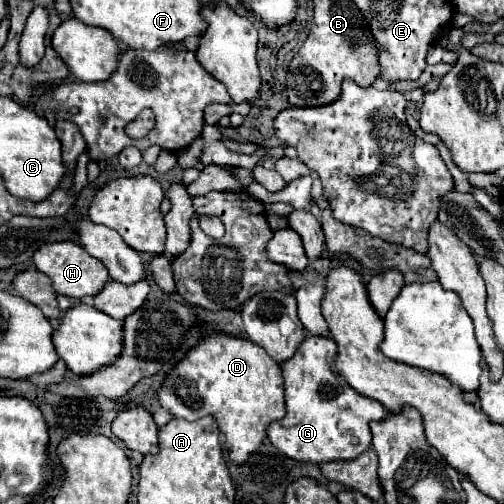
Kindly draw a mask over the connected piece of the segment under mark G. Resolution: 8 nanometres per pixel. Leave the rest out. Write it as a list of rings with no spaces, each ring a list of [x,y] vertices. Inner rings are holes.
[[[306,333],[304,341],[300,343],[296,355],[288,359],[288,363],[280,363],[282,377],[284,377],[284,395],[286,395],[286,415],[268,425],[268,439],[274,447],[278,447],[284,455],[296,461],[314,461],[326,463],[336,459],[354,459],[364,449],[370,447],[370,421],[380,421],[386,415],[386,407],[374,399],[360,395],[352,389],[344,377],[336,369],[332,369],[332,359],[336,355],[336,343],[324,335],[310,335]]]

